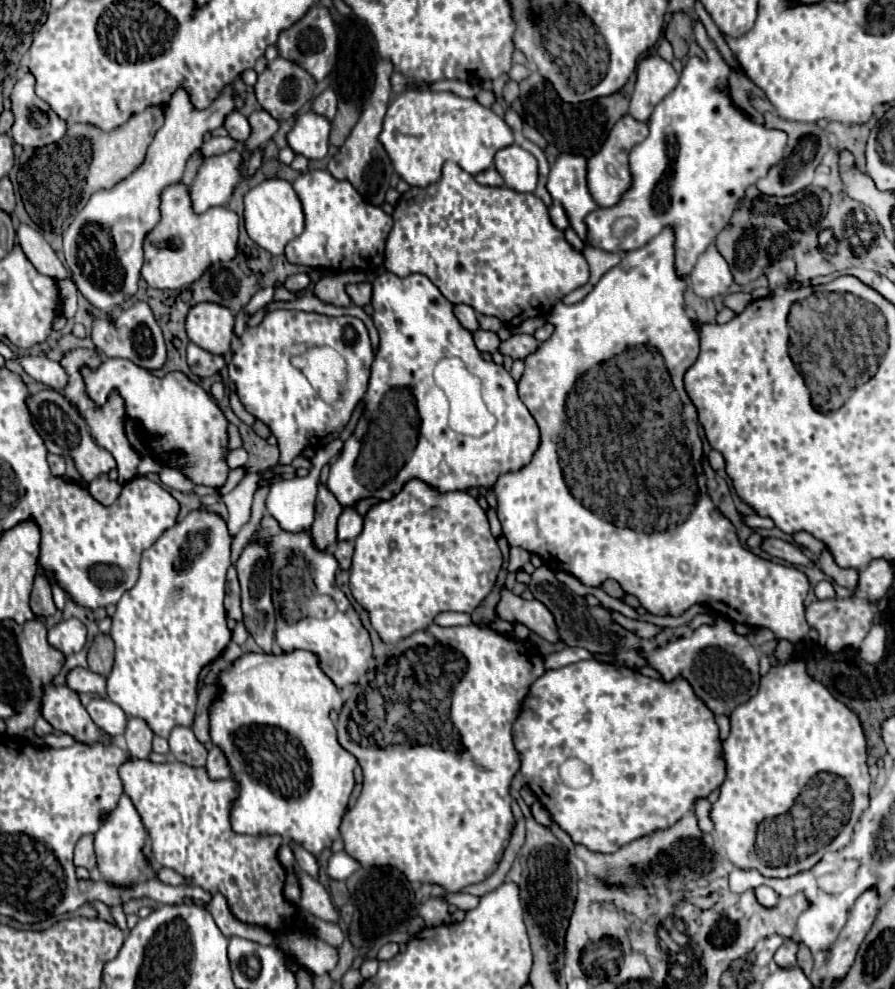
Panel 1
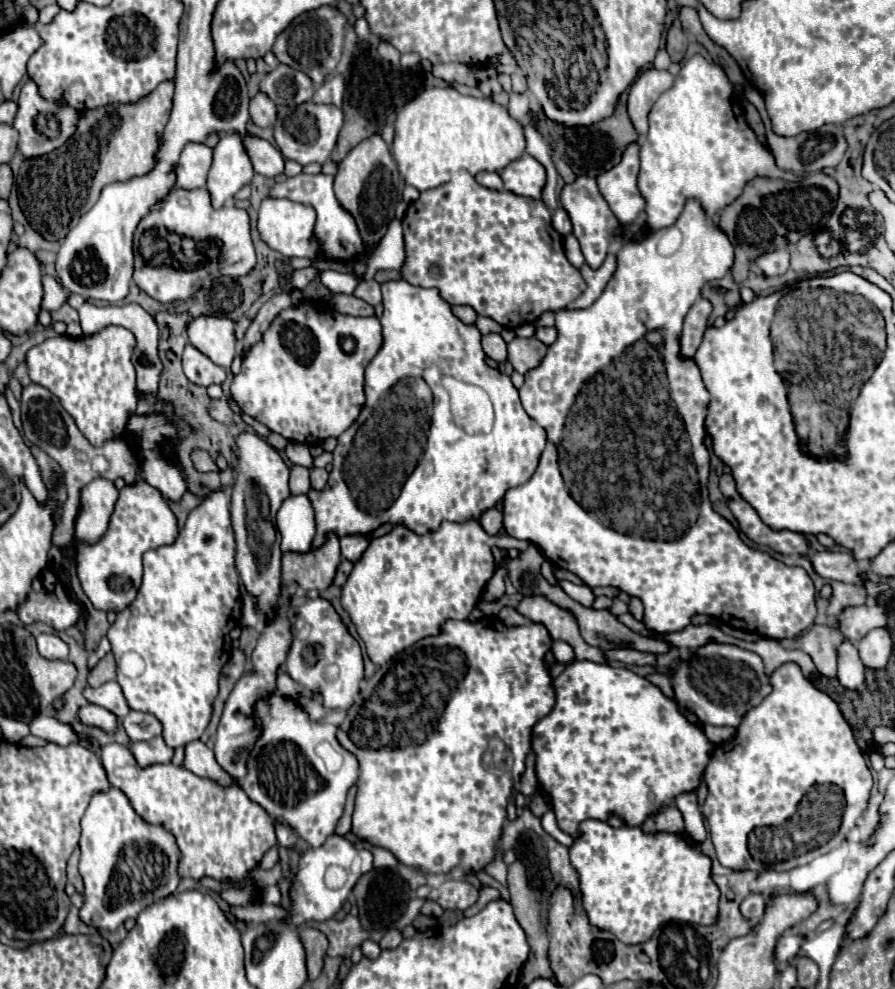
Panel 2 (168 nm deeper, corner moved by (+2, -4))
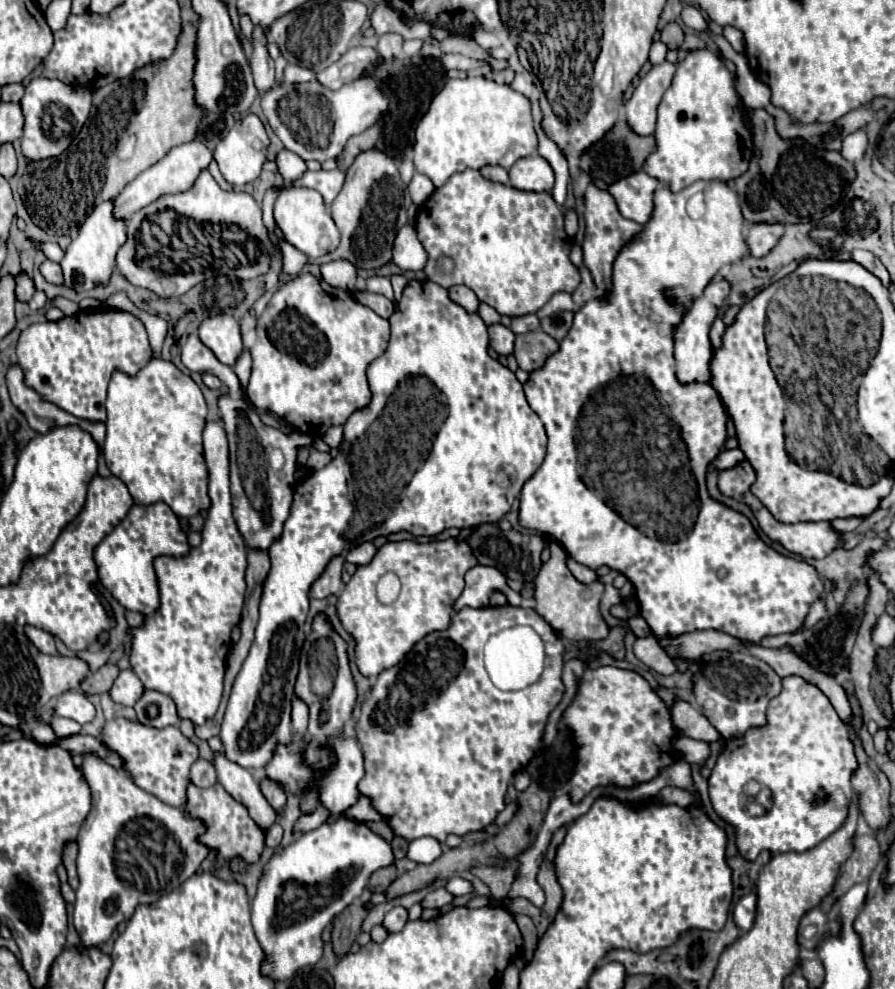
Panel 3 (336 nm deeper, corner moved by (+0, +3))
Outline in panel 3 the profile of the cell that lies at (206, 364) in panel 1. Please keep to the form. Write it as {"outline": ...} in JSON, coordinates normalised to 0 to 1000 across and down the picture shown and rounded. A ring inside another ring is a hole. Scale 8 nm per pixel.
{"outline":[[[211,339],[209,347],[204,349],[204,355],[202,355],[202,363],[204,363],[204,369],[211,373],[211,375],[220,375],[220,377],[236,377],[240,381],[245,381],[256,393],[258,393],[258,399],[270,400],[273,394],[270,393],[263,375],[256,371],[256,369],[249,369],[236,353],[231,353],[225,343],[220,339]]]}

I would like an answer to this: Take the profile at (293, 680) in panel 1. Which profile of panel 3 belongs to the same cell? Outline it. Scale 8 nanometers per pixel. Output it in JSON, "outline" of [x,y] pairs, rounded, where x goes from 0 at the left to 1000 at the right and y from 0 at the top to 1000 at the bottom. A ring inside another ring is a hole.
{"outline":[[[385,743],[368,745],[363,755],[374,761],[374,769],[368,774],[368,778],[352,778],[339,769],[339,759],[343,757],[343,747],[334,745],[334,747],[327,747],[323,753],[309,751],[305,767],[296,774],[296,786],[307,790],[309,794],[314,794],[318,798],[318,802],[325,802],[325,804],[341,804],[345,800],[354,800],[359,814],[368,820],[365,832],[372,832],[372,830],[377,830],[377,826],[381,826],[385,822],[388,816],[392,816],[399,810],[399,806],[401,806],[399,792],[408,784],[408,778],[406,778],[406,761],[401,757],[401,751],[394,745],[385,745]]]}

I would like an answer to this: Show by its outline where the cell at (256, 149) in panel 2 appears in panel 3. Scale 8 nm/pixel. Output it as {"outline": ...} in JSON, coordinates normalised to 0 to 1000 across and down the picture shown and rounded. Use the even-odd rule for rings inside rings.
{"outline":[[[321,151],[309,155],[307,165],[309,165],[312,175],[316,177],[316,183],[327,183],[341,175],[341,163]]]}

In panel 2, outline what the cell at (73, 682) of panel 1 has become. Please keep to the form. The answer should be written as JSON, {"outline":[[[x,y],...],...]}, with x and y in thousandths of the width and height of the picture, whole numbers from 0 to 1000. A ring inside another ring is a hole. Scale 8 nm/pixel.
{"outline":[[[128,688],[120,690],[120,692],[111,694],[111,696],[97,694],[93,704],[102,712],[122,718],[131,726],[137,726],[137,724],[142,724],[142,720],[146,720],[146,716],[142,716],[142,708],[140,708],[140,704],[137,704],[137,700],[135,700],[135,696],[133,696],[133,692]]]}

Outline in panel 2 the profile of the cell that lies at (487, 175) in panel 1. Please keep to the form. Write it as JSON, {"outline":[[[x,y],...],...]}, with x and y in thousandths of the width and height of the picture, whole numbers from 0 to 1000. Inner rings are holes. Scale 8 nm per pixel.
{"outline":[[[535,174],[533,178],[533,184],[542,190],[549,190],[549,192],[562,192],[562,182],[555,174]]]}

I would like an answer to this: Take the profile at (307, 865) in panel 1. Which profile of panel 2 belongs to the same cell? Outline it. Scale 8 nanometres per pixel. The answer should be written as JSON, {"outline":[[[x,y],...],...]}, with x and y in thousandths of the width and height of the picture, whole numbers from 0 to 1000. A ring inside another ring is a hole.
{"outline":[[[307,831],[307,843],[309,843],[312,853],[318,855],[318,857],[325,857],[332,849],[332,843],[327,841],[327,837],[318,835],[318,833],[312,833],[312,831]]]}

